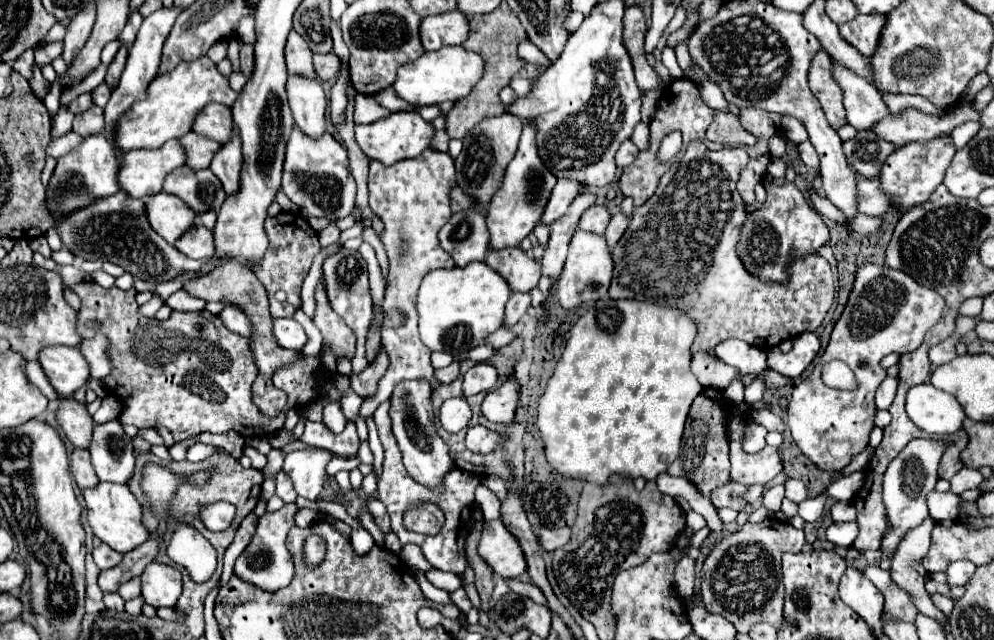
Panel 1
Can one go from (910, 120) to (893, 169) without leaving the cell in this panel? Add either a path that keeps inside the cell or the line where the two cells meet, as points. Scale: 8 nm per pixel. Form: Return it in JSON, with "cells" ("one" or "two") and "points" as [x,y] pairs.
{"cells":"two","points":[[896,148],[901,148],[914,142],[923,144],[937,137],[950,135]]}

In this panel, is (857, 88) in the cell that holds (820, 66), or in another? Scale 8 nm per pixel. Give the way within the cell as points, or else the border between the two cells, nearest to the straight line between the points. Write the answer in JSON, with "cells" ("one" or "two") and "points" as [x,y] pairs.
{"cells":"two","points":[[832,60],[832,76],[841,88],[841,91],[843,91],[843,105],[846,111],[847,124]]}

